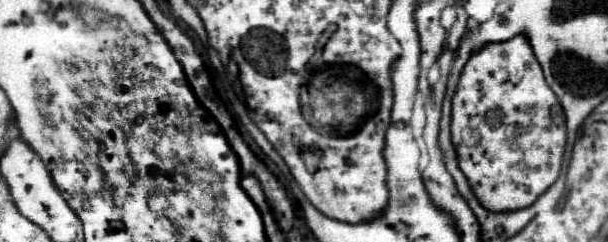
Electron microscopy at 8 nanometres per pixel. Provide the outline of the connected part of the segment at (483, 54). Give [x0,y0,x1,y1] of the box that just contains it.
[451,35,567,211]

